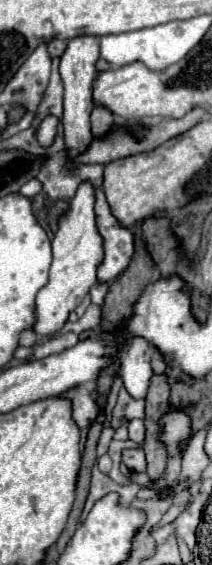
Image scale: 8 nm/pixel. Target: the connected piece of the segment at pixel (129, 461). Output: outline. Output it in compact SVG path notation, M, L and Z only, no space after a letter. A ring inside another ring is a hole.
M126 448L126 450L122 450L122 462L134 472L144 472L144 468L146 468L144 452L140 448Z

